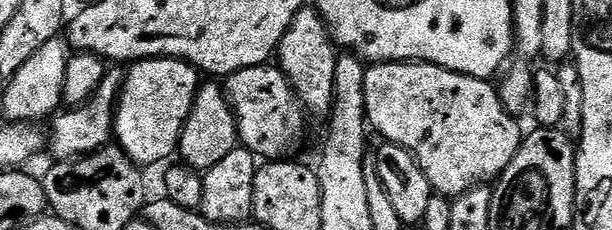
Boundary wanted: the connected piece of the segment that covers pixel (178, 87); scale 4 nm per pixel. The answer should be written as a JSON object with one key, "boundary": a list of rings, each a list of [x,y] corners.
{"boundary":[[[169,58],[139,60],[129,68],[114,113],[116,144],[133,164],[158,164],[178,152],[182,128],[200,87],[200,73],[187,60]]]}

